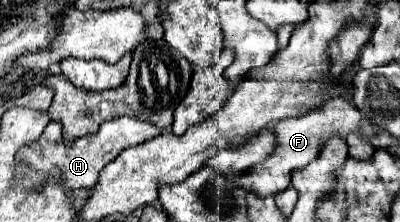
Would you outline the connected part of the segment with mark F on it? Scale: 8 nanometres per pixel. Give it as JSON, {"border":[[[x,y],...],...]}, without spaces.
{"border":[[[337,96],[335,100],[327,100],[327,104],[323,104],[323,108],[319,112],[307,112],[305,116],[299,116],[299,118],[279,120],[273,128],[273,134],[277,140],[275,152],[267,160],[253,164],[245,174],[237,176],[233,180],[233,184],[245,188],[247,192],[255,192],[257,196],[277,194],[277,190],[283,190],[289,186],[291,172],[295,168],[303,168],[319,156],[319,146],[323,146],[327,138],[331,138],[331,136],[347,138],[347,134],[351,130],[361,130],[361,122],[365,122],[365,120],[367,118],[349,100],[345,100],[341,96]]]}

